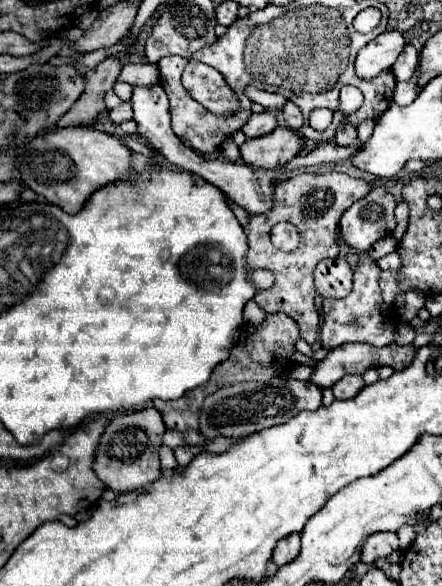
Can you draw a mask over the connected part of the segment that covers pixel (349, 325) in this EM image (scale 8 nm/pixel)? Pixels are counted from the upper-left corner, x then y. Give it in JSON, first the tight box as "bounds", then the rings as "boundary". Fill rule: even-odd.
{"bounds":[320,259,394,351],"boundary":[[[370,259],[358,261],[358,267],[354,271],[352,293],[344,299],[324,299],[322,301],[324,321],[322,321],[320,341],[324,349],[332,351],[344,343],[370,343],[374,347],[384,347],[384,345],[394,343],[394,323],[386,321],[390,311],[380,299],[378,275],[380,275],[380,267],[376,267],[374,261]]]}

